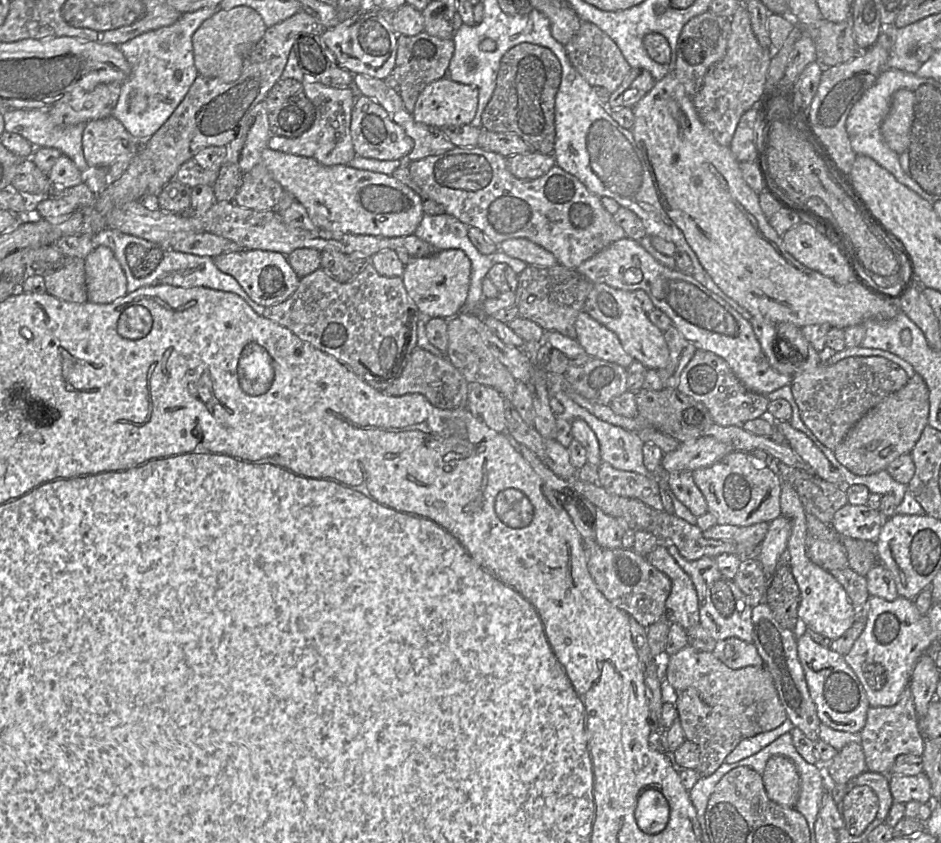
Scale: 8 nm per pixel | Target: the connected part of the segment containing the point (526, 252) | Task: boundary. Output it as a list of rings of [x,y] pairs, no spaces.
[[[524,238],[505,240],[499,245],[499,250],[530,266],[553,267],[558,264],[551,252]]]

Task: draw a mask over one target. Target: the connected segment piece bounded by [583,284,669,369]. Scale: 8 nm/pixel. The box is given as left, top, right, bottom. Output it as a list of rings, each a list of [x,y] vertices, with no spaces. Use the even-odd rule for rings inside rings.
[[[594,284],[583,312],[614,332],[624,351],[647,369],[660,369],[666,366],[669,349],[664,339],[664,332],[651,323],[633,292],[612,288],[606,284]]]

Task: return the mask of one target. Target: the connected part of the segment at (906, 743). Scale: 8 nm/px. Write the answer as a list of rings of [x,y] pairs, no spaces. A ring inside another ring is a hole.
[[[906,687],[898,702],[893,706],[871,707],[868,709],[864,727],[859,732],[866,770],[888,774],[899,755],[910,754],[922,756],[925,739],[919,729],[918,715],[913,695]]]

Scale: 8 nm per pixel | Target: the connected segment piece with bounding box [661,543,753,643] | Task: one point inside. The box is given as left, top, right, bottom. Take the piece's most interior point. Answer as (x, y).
(724, 612)

